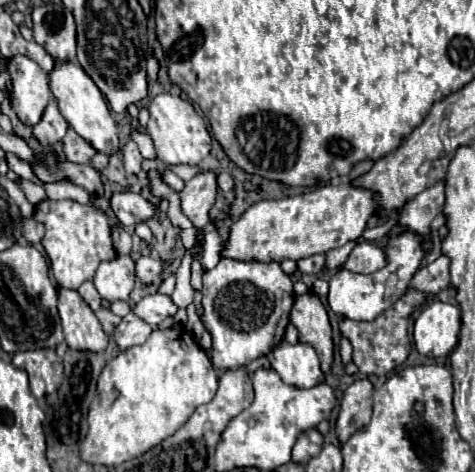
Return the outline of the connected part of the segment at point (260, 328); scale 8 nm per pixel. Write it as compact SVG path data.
M220 259L212 271L202 275L202 281L202 321L212 335L210 359L216 369L246 367L250 361L268 355L284 339L294 303L294 283L278 263Z

